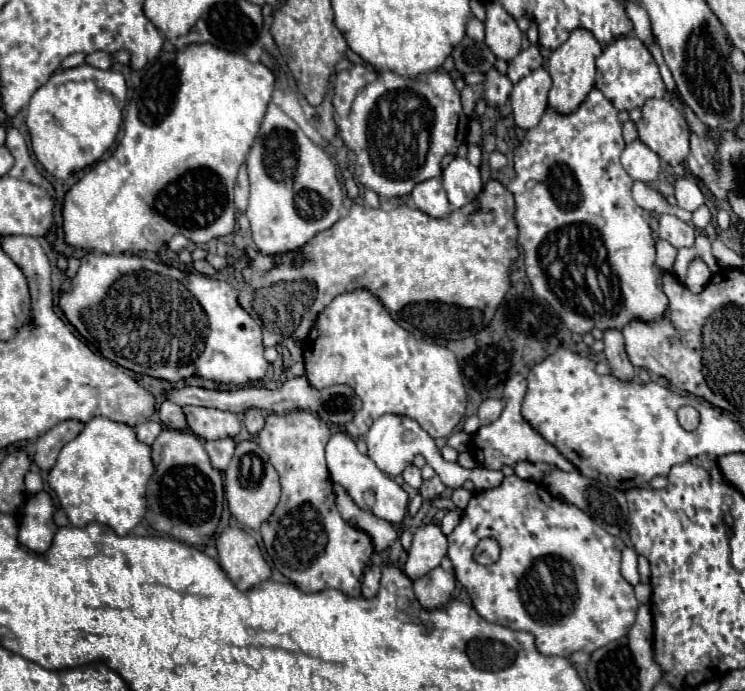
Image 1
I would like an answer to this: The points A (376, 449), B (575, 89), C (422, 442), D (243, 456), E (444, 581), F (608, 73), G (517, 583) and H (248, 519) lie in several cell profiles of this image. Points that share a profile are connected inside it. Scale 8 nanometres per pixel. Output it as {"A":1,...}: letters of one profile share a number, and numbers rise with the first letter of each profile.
{"A":1,"B":2,"C":1,"D":3,"E":4,"F":5,"G":6,"H":3}

